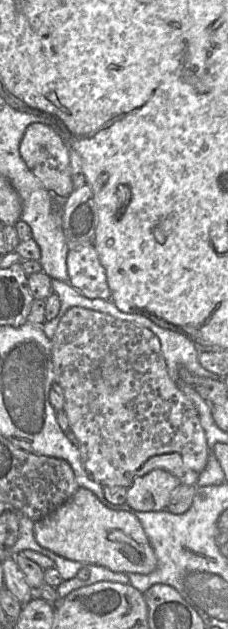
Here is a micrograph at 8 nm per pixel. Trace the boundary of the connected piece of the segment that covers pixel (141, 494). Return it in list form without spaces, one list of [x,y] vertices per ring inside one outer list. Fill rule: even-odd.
[[[155,469],[137,478],[128,488],[126,503],[137,511],[161,511],[167,508],[180,480],[163,469]]]

